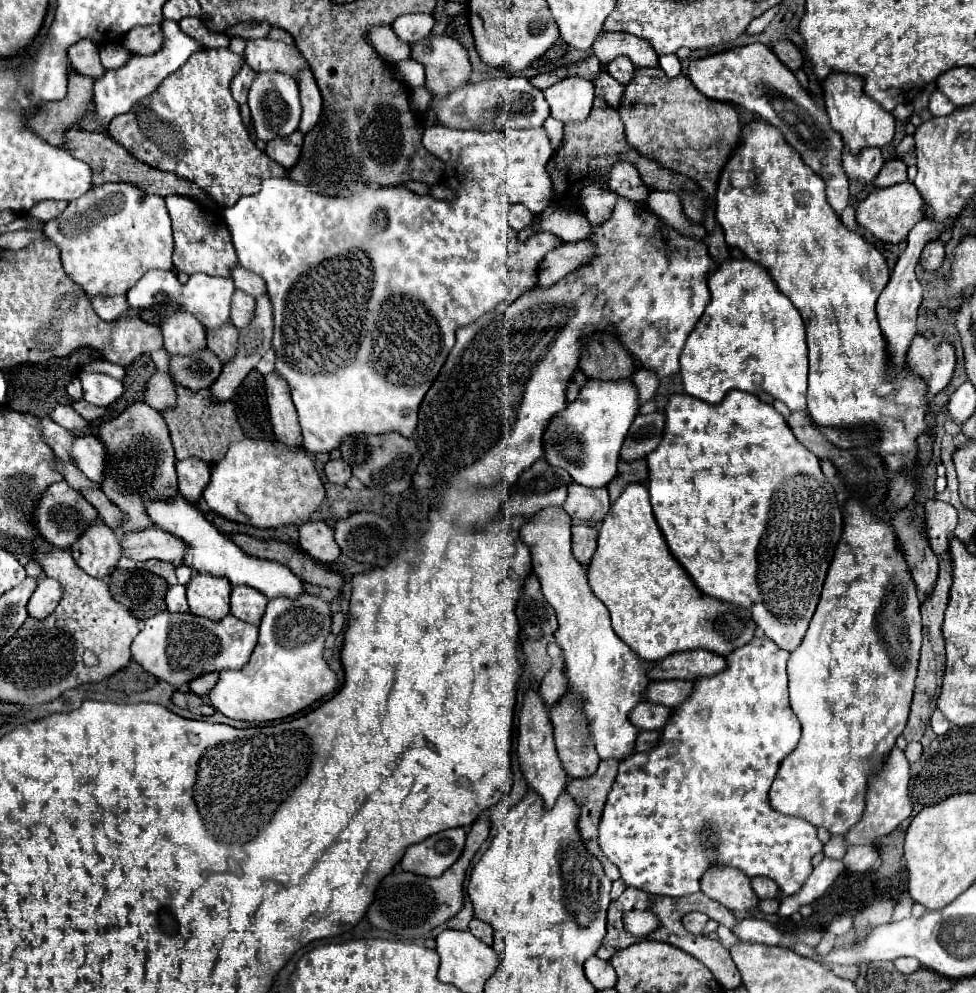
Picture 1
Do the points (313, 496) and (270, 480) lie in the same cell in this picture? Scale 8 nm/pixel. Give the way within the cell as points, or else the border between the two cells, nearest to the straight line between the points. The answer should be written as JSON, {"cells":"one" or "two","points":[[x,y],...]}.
{"cells":"one","points":[[292,485]]}

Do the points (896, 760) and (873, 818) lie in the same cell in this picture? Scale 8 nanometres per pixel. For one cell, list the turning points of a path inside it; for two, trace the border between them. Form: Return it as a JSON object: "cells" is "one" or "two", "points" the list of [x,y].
{"cells":"one","points":[[898,793],[881,800],[879,811]]}

